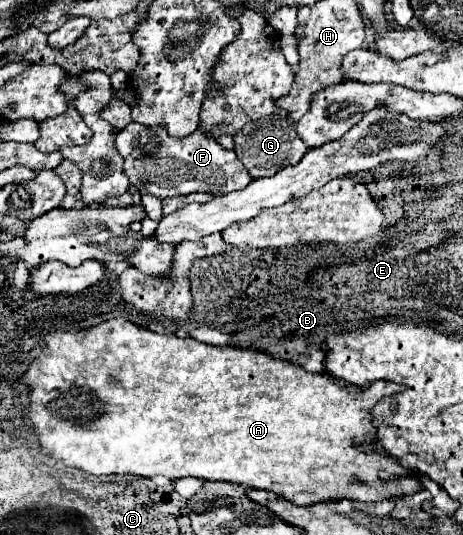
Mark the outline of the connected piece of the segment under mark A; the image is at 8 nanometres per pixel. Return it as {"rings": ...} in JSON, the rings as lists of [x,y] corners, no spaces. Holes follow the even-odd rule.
{"rings":[[[113,318],[107,322],[101,322],[93,328],[87,330],[77,330],[77,332],[49,332],[45,334],[45,344],[47,348],[39,358],[35,358],[29,368],[25,370],[21,382],[29,386],[29,408],[27,408],[27,418],[33,424],[33,434],[39,438],[41,452],[45,456],[51,456],[55,460],[61,460],[63,464],[71,468],[79,468],[87,474],[93,476],[103,476],[103,474],[135,474],[143,478],[153,478],[153,476],[165,476],[169,480],[175,478],[185,478],[193,476],[199,480],[221,480],[221,482],[235,482],[243,484],[247,488],[257,488],[257,490],[269,490],[277,494],[283,500],[293,502],[295,506],[305,506],[305,504],[315,504],[323,500],[361,500],[361,502],[377,502],[383,498],[393,498],[393,496],[405,496],[413,494],[419,490],[419,478],[413,476],[409,470],[401,468],[395,460],[383,456],[373,448],[375,438],[373,438],[373,426],[371,426],[371,414],[369,408],[375,406],[385,396],[395,394],[395,384],[391,382],[375,382],[369,390],[357,390],[353,386],[343,386],[339,380],[329,378],[327,374],[311,374],[305,372],[301,366],[291,364],[287,360],[277,360],[273,356],[253,352],[253,350],[241,350],[235,346],[209,346],[203,342],[197,342],[193,338],[179,338],[175,334],[155,334],[147,328],[135,326],[127,318]],[[359,446],[369,448],[369,452],[361,452]],[[387,470],[391,474],[397,474],[397,480],[383,482],[379,478],[379,472]]]}

